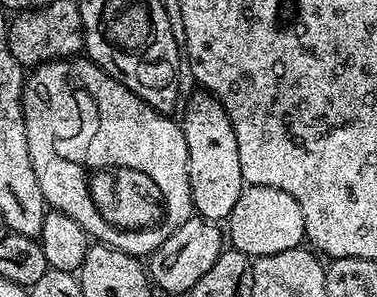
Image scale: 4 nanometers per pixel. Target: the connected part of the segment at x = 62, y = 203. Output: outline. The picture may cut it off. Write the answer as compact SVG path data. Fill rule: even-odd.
M70 57L67 59L51 59L42 61L37 67L32 68L25 75L25 84L21 87L21 108L23 109L23 121L25 122L25 133L27 135L27 153L31 157L31 165L35 171L35 181L38 182L39 189L46 204L52 210L62 211L71 217L71 203L79 203L83 197L83 187L81 187L81 169L79 165L97 165L97 169L103 169L105 175L109 175L113 179L113 175L117 173L151 173L153 179L163 187L169 205L173 209L171 213L171 227L179 229L179 225L183 225L183 221L187 221L194 214L193 198L191 197L191 185L189 184L189 174L187 173L187 141L181 132L181 124L176 118L170 117L168 114L159 112L151 106L150 103L144 103L139 96L136 96L131 89L127 89L115 77L111 77L105 72L99 64L93 62L88 57Z

